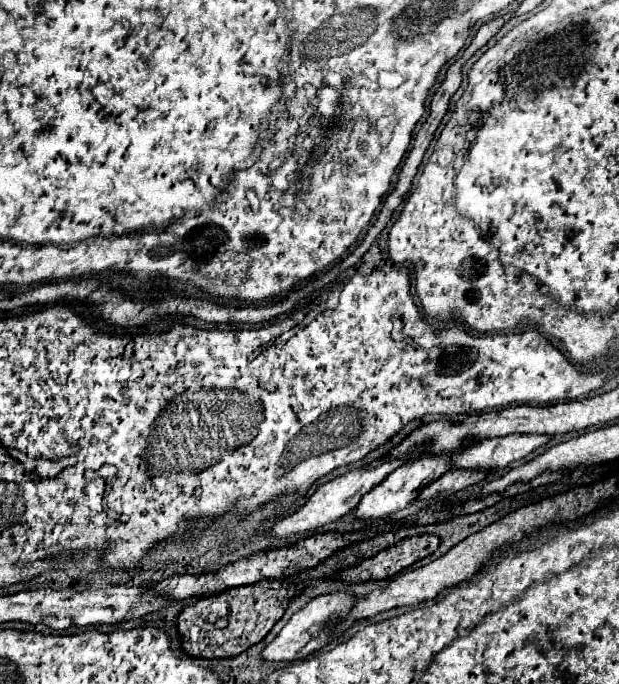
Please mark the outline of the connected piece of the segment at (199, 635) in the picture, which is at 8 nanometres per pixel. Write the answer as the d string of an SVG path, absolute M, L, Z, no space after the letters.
M261 580L249 586L209 594L191 606L185 606L179 616L179 634L183 640L183 650L191 656L201 658L229 658L245 652L267 636L267 632L283 616L287 602L297 596L301 588L303 584Z

